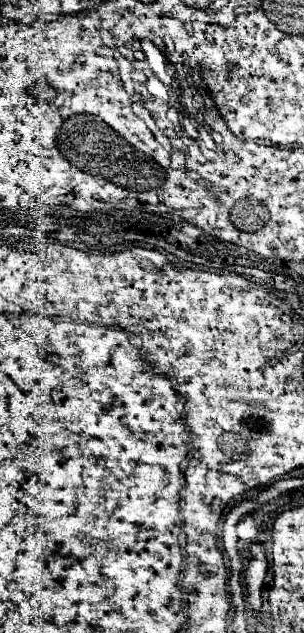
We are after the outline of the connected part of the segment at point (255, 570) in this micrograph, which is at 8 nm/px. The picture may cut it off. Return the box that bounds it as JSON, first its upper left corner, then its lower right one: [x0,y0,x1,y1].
[246,543,268,611]

